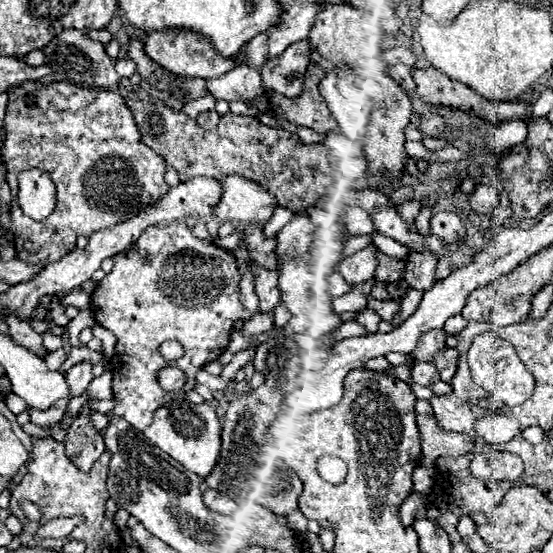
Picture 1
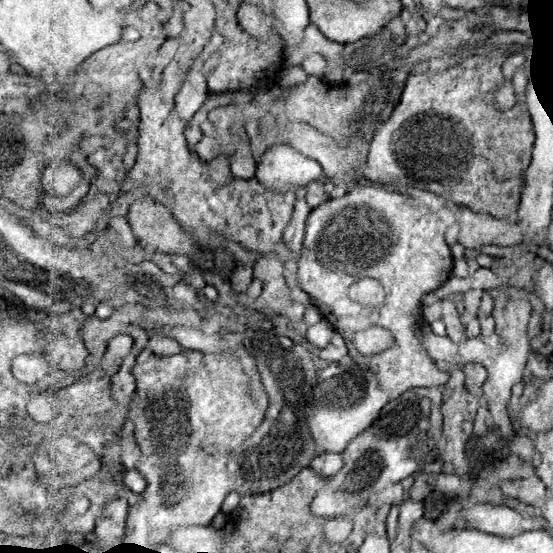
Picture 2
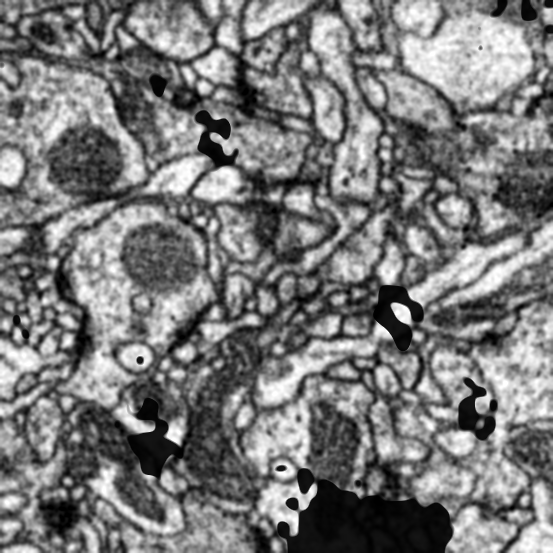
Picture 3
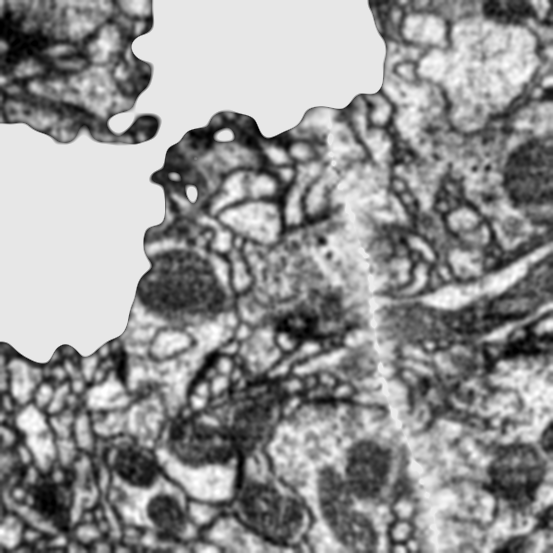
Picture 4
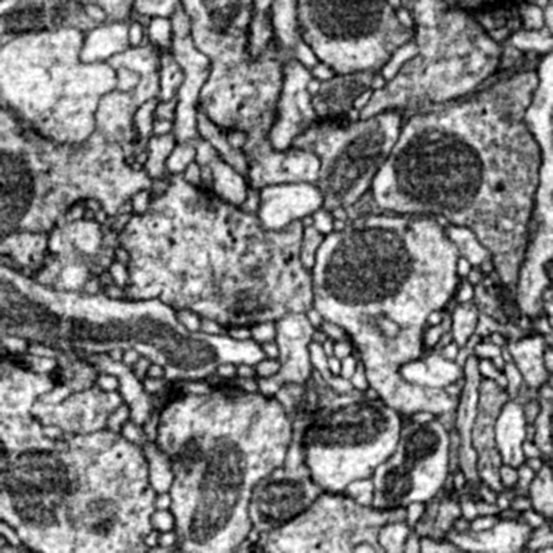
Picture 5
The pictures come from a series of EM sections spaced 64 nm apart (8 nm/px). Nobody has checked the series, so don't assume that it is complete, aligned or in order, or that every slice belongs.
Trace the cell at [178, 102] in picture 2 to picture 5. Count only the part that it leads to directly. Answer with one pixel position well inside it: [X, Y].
[182, 156]

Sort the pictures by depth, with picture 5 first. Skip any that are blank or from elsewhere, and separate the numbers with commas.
5, 4, 2, 3, 1

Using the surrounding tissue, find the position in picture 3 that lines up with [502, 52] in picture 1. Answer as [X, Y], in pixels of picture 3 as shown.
[477, 62]

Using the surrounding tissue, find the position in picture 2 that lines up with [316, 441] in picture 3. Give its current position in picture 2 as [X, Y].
[185, 414]

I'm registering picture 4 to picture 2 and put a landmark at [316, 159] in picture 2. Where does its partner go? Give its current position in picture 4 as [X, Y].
[221, 208]

